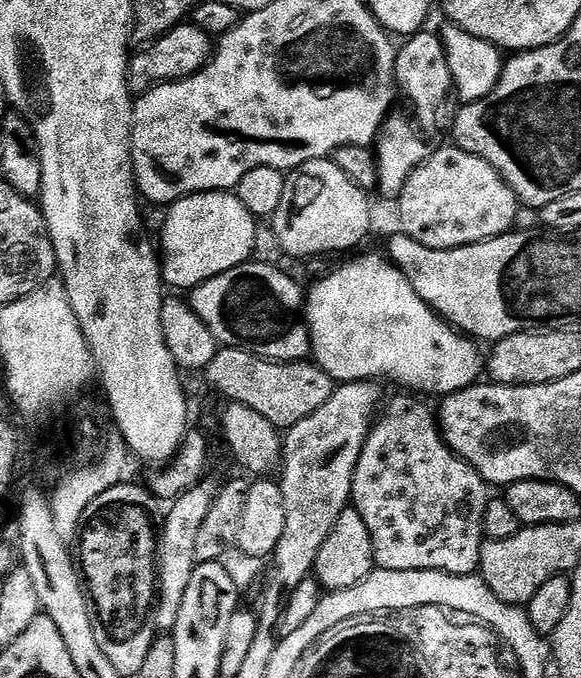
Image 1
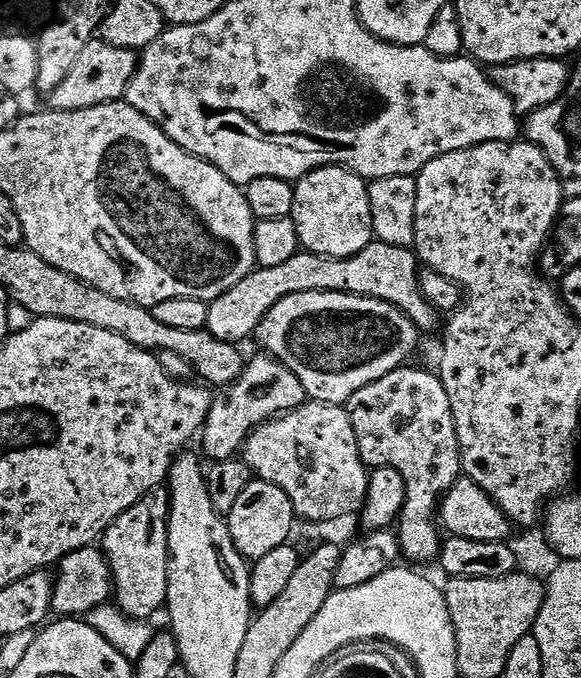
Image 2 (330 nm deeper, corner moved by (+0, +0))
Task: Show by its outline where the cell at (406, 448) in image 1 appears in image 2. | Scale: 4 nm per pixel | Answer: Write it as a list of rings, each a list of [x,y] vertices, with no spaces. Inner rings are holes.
[[[405,366],[394,370],[390,374],[386,374],[386,378],[378,378],[378,382],[370,382],[370,386],[362,386],[362,390],[358,390],[358,394],[354,394],[348,399],[346,405],[348,417],[354,426],[354,438],[358,440],[358,454],[362,458],[362,462],[367,464],[369,469],[374,468],[393,468],[398,470],[398,474],[402,474],[402,482],[406,482],[406,500],[400,511],[400,519],[398,521],[398,535],[400,538],[400,550],[405,561],[416,564],[428,564],[437,559],[440,554],[440,546],[442,543],[442,528],[438,523],[438,513],[440,510],[440,502],[444,495],[454,486],[456,480],[461,479],[462,469],[460,467],[460,443],[458,442],[458,434],[454,426],[454,418],[450,410],[450,398],[446,398],[446,386],[442,386],[439,375],[435,371],[427,372],[424,368],[412,368],[413,366]]]

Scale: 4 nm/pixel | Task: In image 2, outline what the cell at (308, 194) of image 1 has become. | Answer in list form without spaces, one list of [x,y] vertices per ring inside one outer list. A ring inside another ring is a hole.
[[[339,166],[316,168],[295,181],[294,210],[290,219],[298,230],[298,242],[301,249],[305,252],[313,252],[315,256],[345,260],[362,250],[366,250],[366,246],[374,243],[368,185],[369,181],[359,176],[357,172],[351,172],[348,168]]]

